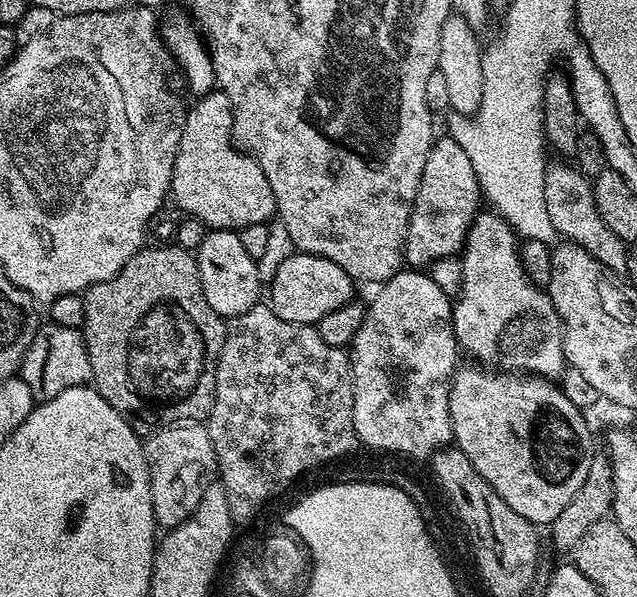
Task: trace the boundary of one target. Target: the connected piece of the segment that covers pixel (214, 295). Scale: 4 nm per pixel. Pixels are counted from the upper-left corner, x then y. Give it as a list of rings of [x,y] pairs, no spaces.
[[[226,228],[209,231],[200,247],[195,249],[194,255],[202,290],[213,312],[231,318],[250,310],[261,299],[262,281],[258,274],[258,262],[250,254],[246,254],[239,231]]]

